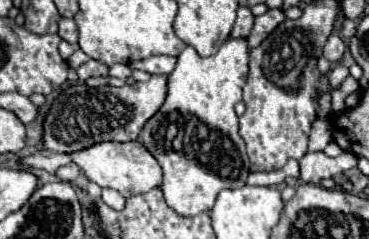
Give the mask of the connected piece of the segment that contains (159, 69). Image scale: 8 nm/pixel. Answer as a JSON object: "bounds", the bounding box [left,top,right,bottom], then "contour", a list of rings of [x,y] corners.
{"bounds":[132,56,176,76],"contour":[[[150,56],[132,64],[132,68],[144,70],[148,74],[166,74],[166,76],[174,70],[174,66],[176,66],[174,56]]]}

